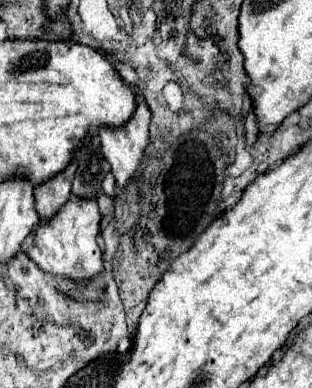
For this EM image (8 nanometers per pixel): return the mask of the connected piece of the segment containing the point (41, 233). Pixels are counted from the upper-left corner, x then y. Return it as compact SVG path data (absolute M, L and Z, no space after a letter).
M71 197L71 201L61 207L57 217L47 223L39 223L35 229L35 247L27 251L27 255L39 265L41 271L67 277L77 285L89 283L93 277L103 273L103 251L97 243L97 235L101 231L101 213L97 209L97 201L83 201Z

